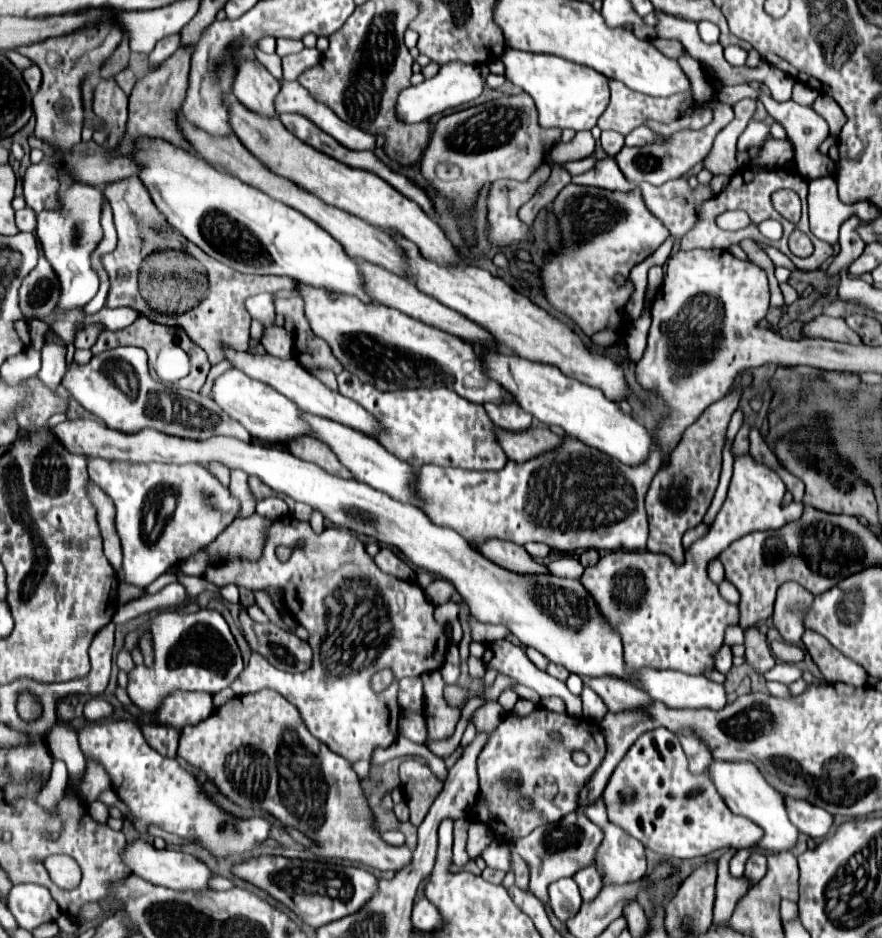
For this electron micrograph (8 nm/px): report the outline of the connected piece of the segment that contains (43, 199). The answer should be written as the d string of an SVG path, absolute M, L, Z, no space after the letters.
M50 160L32 164L24 176L24 200L38 214L40 210L54 208L58 204L60 178Z

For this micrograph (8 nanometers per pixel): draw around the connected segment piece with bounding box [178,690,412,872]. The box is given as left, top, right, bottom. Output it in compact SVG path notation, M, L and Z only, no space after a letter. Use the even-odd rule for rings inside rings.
M274 690L234 696L226 704L216 708L206 720L182 728L178 756L184 758L190 766L202 770L208 780L220 790L220 794L224 794L234 804L242 808L264 810L280 820L284 826L296 828L304 836L314 840L314 846L310 846L310 850L316 856L344 858L392 872L402 870L412 860L412 852L406 846L390 846L380 838L374 812L368 806L366 794L350 762L326 748L326 744L322 744L318 738L314 738L302 722L300 712Z

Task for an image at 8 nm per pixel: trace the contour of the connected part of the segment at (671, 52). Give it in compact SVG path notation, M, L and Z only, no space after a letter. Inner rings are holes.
M654 38L654 40L650 40L652 44L654 44L654 48L658 48L664 56L670 56L670 58L674 58L674 60L678 60L686 50L684 50L684 46L678 42L678 40L664 40L664 38Z

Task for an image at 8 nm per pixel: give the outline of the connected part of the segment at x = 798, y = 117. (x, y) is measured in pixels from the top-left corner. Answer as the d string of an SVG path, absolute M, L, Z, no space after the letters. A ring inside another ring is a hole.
M766 93L760 94L758 100L763 102L768 114L784 126L786 136L792 140L795 148L797 172L800 172L804 178L820 178L820 176L834 174L834 161L827 154L823 155L818 151L820 144L828 137L828 124L820 114L816 114L812 108L796 104L794 100L788 100L788 102L782 102L782 104L774 102L774 99Z

